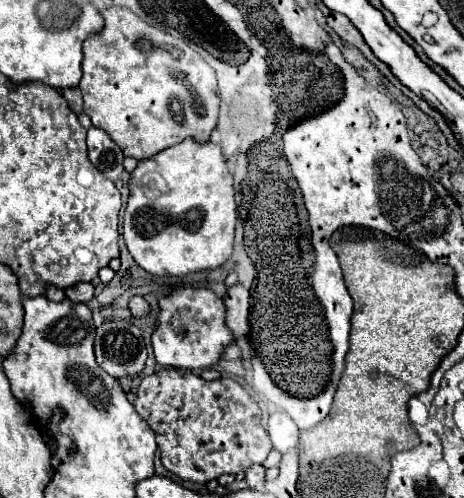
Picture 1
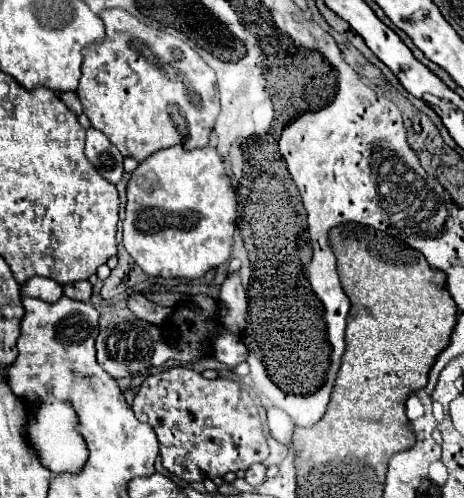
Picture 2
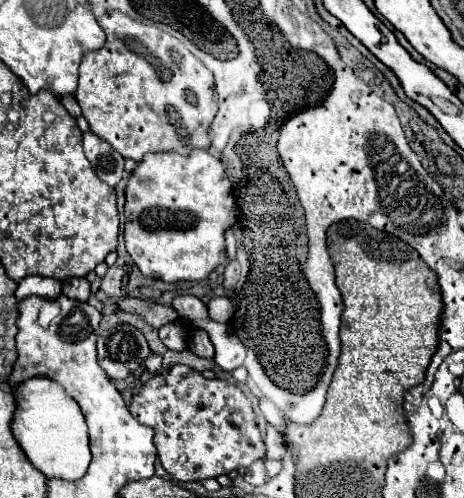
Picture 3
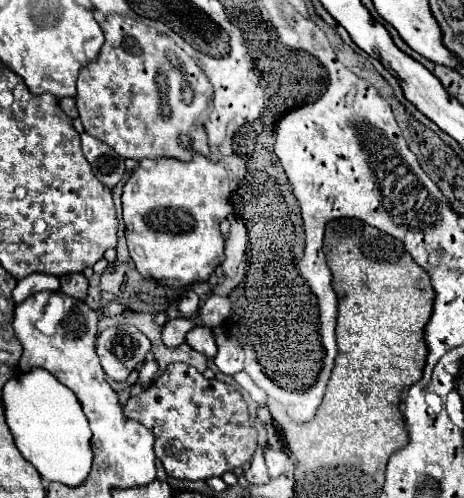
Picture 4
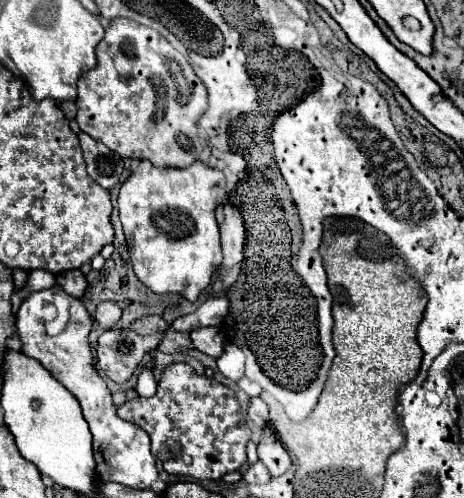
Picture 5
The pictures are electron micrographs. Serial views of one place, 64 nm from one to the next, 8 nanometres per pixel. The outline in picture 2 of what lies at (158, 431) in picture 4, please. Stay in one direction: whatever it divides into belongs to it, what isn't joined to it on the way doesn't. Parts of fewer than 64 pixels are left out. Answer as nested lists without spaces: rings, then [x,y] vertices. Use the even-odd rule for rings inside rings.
[[[184,366],[168,368],[164,372],[150,374],[150,378],[142,382],[132,410],[140,422],[148,422],[154,428],[160,442],[160,458],[164,468],[186,482],[204,482],[216,476],[224,476],[226,472],[248,470],[252,464],[264,462],[268,458],[268,442],[262,432],[258,408],[248,392],[234,380],[208,380]]]

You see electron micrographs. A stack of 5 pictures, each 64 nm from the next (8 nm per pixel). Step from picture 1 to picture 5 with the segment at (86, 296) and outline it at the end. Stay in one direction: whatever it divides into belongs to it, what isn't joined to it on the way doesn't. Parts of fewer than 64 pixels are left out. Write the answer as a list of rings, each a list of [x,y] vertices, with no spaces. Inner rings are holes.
[[[68,270],[62,274],[56,274],[56,282],[66,294],[70,294],[74,298],[82,298],[86,292],[86,286],[88,286],[88,282],[80,270]]]

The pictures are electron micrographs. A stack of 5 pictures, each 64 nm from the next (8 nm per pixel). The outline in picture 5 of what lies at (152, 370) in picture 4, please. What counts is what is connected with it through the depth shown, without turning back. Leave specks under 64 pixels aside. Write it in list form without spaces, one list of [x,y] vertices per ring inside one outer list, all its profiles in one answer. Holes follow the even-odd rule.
[[[144,368],[144,370],[140,372],[136,390],[138,390],[138,396],[140,396],[140,398],[152,396],[152,394],[156,392],[156,380],[154,380],[154,374],[152,374],[152,368]]]

